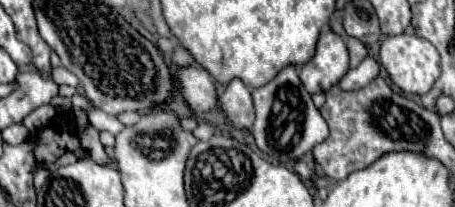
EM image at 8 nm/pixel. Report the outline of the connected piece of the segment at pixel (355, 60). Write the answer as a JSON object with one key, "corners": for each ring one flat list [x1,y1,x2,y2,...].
{"corners":[[349,38,347,48,349,48,349,56,351,56,351,68,355,68,367,56,367,48,357,38]]}

